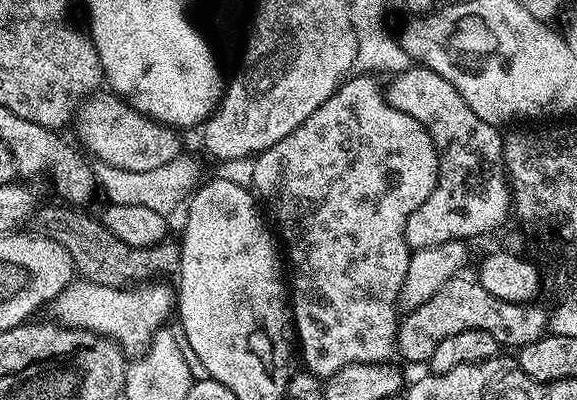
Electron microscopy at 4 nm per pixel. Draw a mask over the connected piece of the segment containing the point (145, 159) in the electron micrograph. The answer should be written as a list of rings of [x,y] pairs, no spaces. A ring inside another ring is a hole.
[[[93,92],[87,95],[74,115],[75,126],[85,148],[97,158],[97,163],[106,166],[126,168],[130,172],[148,172],[150,168],[170,164],[170,160],[182,154],[180,138],[176,135],[179,133],[173,127],[140,113],[119,94]]]

